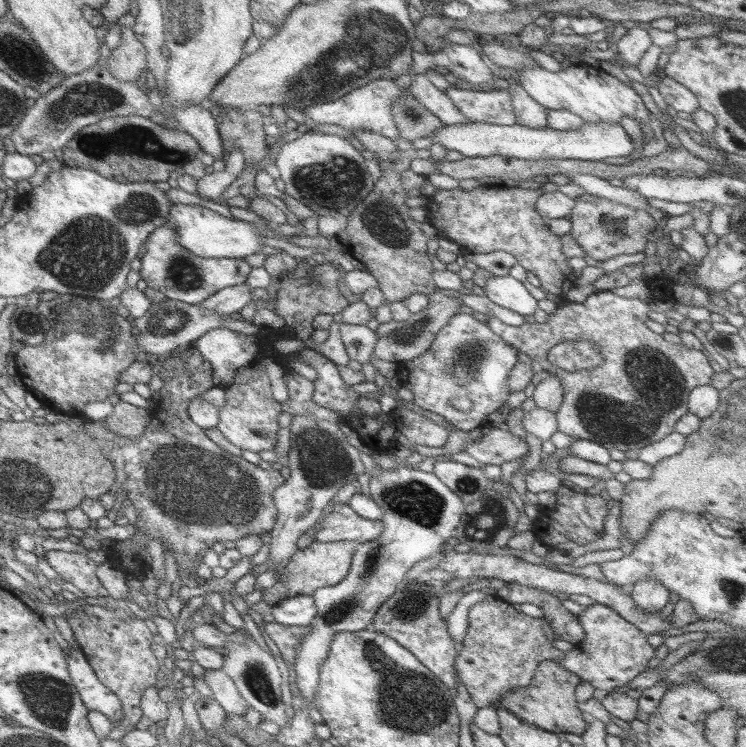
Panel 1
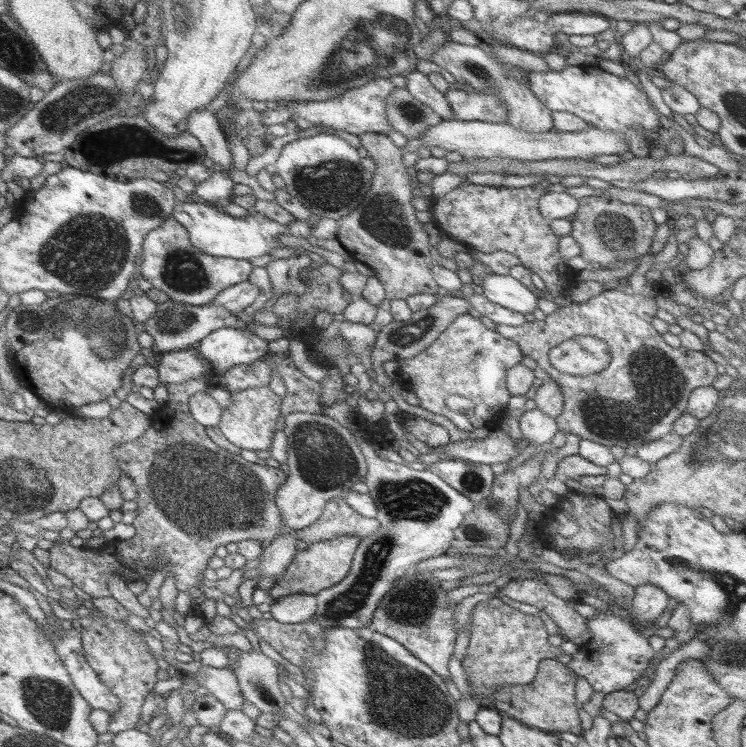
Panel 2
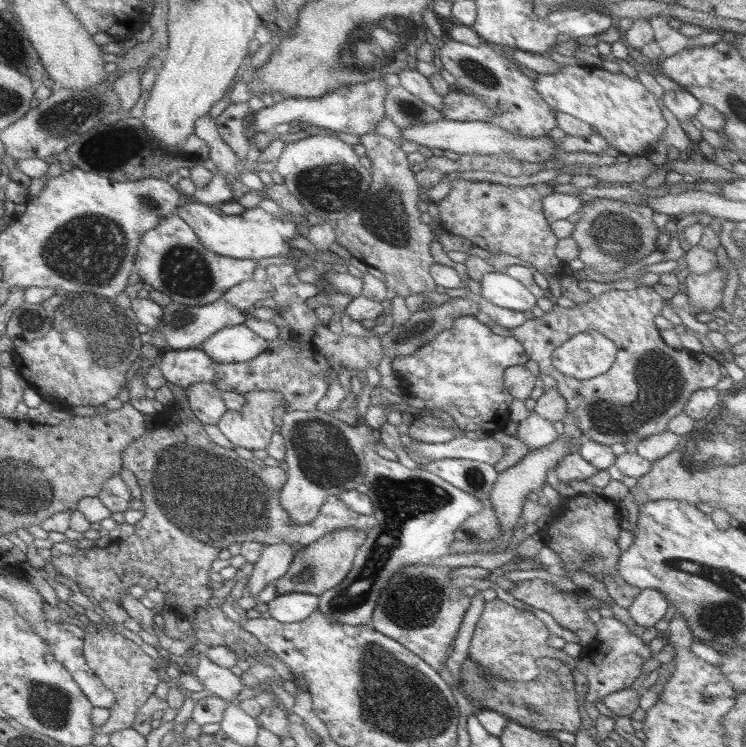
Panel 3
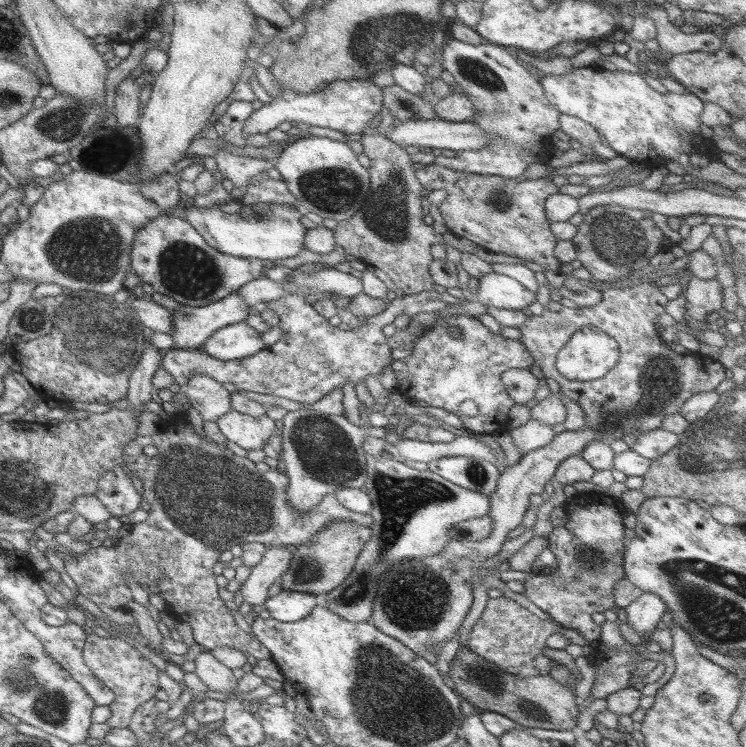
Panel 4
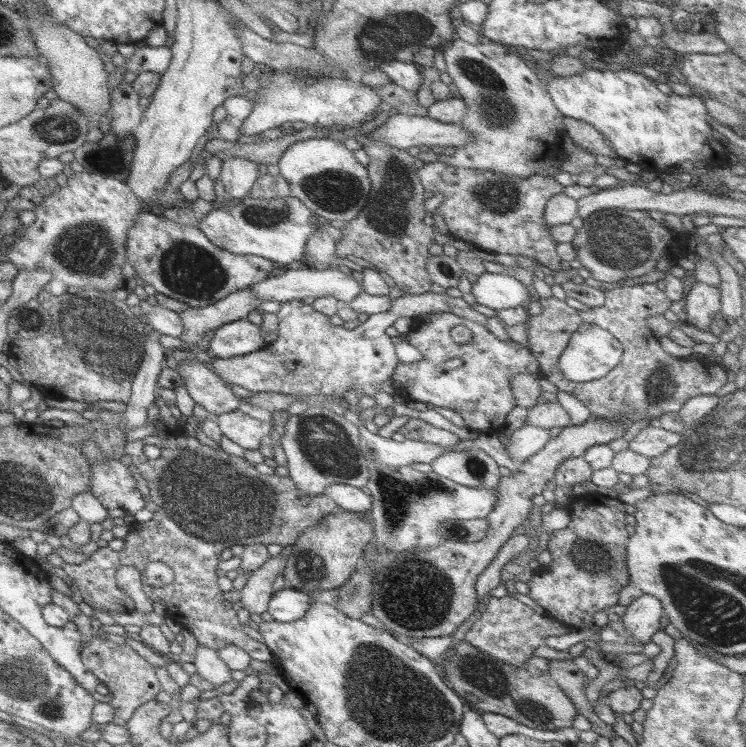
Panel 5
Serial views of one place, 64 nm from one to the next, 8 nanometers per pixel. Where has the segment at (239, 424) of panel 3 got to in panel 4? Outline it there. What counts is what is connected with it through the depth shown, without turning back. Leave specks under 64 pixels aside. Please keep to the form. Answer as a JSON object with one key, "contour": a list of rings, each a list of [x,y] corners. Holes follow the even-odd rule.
{"contour":[[[233,409],[223,414],[215,424],[229,444],[235,444],[246,452],[263,448],[277,428],[266,415],[251,417]]]}

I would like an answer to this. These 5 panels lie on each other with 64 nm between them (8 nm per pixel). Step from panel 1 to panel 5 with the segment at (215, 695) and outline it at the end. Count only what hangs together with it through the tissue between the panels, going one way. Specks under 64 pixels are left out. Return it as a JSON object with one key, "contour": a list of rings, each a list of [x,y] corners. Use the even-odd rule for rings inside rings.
{"contour":[[[197,645],[193,660],[196,673],[210,682],[214,688],[219,684],[225,684],[233,678],[233,672],[219,658],[216,650]]]}

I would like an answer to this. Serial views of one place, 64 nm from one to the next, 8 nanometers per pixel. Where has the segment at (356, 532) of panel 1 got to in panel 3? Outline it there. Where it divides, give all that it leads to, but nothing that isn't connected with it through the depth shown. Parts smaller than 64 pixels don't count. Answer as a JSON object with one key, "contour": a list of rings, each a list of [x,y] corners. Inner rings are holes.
{"contour":[[[173,399],[169,402],[171,406],[168,410],[165,410],[162,414],[158,416],[154,416],[152,429],[145,430],[145,434],[136,438],[136,440],[131,440],[131,443],[127,445],[127,447],[121,451],[121,467],[129,470],[133,476],[135,476],[135,480],[137,481],[137,485],[139,485],[139,490],[141,491],[141,501],[143,503],[143,512],[144,517],[141,517],[139,521],[133,524],[133,534],[128,536],[128,538],[118,539],[116,541],[112,541],[106,547],[90,547],[89,550],[78,550],[78,548],[74,547],[69,541],[65,540],[59,543],[53,543],[50,547],[50,550],[46,551],[45,555],[48,557],[48,561],[51,562],[56,573],[66,577],[69,580],[73,580],[75,582],[75,586],[79,588],[79,590],[87,596],[87,598],[91,598],[91,600],[113,600],[113,602],[118,602],[120,600],[120,592],[124,592],[128,590],[128,586],[133,586],[137,584],[139,586],[143,586],[143,588],[147,588],[147,579],[151,578],[153,582],[155,582],[155,588],[166,594],[166,592],[171,592],[173,594],[173,610],[175,614],[187,620],[187,622],[192,626],[193,629],[193,642],[202,642],[205,646],[225,646],[225,647],[234,647],[234,642],[242,642],[245,646],[252,648],[252,652],[256,652],[258,654],[265,654],[265,647],[262,644],[259,644],[257,640],[255,640],[254,636],[251,636],[251,633],[248,633],[243,627],[239,627],[235,622],[228,619],[223,612],[221,611],[221,607],[219,605],[209,605],[209,600],[211,600],[211,589],[216,586],[209,579],[209,571],[211,563],[218,558],[219,551],[222,548],[227,548],[229,544],[235,544],[235,542],[258,542],[262,545],[275,545],[284,542],[285,544],[301,544],[301,546],[305,546],[306,544],[312,543],[314,540],[317,540],[319,537],[326,535],[327,532],[331,532],[337,529],[357,529],[368,532],[369,529],[372,529],[375,526],[375,519],[373,515],[364,515],[352,512],[349,508],[346,508],[346,505],[338,498],[338,496],[327,496],[325,498],[325,502],[321,504],[321,508],[319,508],[319,512],[312,518],[309,519],[309,522],[299,524],[294,523],[290,516],[288,515],[281,506],[279,506],[279,490],[281,486],[285,483],[286,474],[285,470],[281,470],[281,468],[270,468],[265,465],[256,466],[253,464],[253,461],[249,460],[241,460],[235,455],[235,452],[232,450],[227,450],[225,448],[220,448],[210,442],[203,431],[203,425],[199,423],[190,412],[190,409],[186,406],[187,404],[181,403],[181,401]]]}

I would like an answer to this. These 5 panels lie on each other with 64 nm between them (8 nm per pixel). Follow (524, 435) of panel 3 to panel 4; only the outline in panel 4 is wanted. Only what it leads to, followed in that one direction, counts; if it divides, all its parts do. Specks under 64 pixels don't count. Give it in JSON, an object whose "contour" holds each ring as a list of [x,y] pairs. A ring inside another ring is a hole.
{"contour":[[[531,418],[523,426],[510,430],[509,433],[513,445],[523,455],[546,446],[555,436],[551,427],[545,426]]]}

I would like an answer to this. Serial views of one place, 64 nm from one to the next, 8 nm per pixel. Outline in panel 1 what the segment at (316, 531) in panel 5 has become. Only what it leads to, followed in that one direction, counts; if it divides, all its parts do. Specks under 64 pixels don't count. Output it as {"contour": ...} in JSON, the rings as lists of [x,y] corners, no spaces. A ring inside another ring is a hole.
{"contour":[[[312,541],[307,548],[295,551],[291,559],[279,569],[277,582],[262,591],[262,600],[269,608],[286,598],[305,595],[309,596],[316,588],[331,586],[341,581],[349,571],[350,561],[355,549],[351,541],[317,542]]]}

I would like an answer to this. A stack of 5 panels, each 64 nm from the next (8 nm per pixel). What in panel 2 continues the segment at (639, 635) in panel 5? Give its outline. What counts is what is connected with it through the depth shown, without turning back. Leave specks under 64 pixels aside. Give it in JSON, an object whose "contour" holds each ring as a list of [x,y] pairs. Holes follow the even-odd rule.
{"contour":[[[640,584],[635,586],[631,601],[630,614],[642,622],[654,622],[667,608],[668,596],[655,585]]]}

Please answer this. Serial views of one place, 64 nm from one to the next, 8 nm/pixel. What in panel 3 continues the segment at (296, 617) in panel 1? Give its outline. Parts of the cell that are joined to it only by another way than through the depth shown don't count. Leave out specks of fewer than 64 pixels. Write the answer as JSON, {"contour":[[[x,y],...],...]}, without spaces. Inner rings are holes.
{"contour":[[[276,594],[272,600],[266,603],[266,609],[273,620],[280,623],[292,623],[307,618],[317,605],[318,597],[312,594]]]}

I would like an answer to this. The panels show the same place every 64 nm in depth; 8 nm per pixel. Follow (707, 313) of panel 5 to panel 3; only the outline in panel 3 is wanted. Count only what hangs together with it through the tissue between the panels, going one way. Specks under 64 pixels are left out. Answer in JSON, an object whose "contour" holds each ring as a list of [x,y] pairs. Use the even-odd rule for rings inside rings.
{"contour":[[[716,266],[705,274],[689,273],[685,277],[685,294],[688,303],[685,305],[691,315],[718,308],[722,299],[722,289],[726,278],[725,269]]]}

